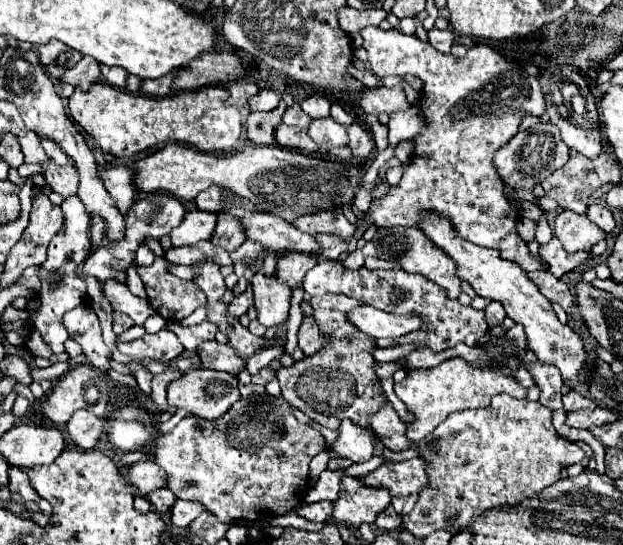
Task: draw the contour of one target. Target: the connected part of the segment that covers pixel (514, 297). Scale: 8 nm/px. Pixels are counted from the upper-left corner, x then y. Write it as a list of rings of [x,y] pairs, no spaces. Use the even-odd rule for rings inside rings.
[[[428,216],[428,220],[424,220],[424,224],[420,224],[420,228],[438,248],[448,252],[456,260],[458,276],[462,280],[470,282],[472,288],[478,292],[478,296],[498,300],[504,306],[506,314],[516,324],[524,324],[526,336],[528,336],[528,348],[536,354],[538,362],[556,366],[562,374],[562,382],[566,386],[574,388],[578,384],[580,372],[586,368],[586,362],[588,362],[588,352],[584,348],[584,342],[568,324],[562,324],[558,320],[556,312],[552,310],[550,300],[540,294],[540,290],[526,276],[526,272],[518,264],[512,264],[510,260],[500,258],[500,254],[496,250],[480,248],[472,242],[466,242],[466,240],[454,236],[448,220],[442,220],[438,216]]]

